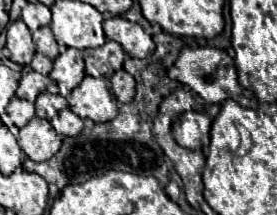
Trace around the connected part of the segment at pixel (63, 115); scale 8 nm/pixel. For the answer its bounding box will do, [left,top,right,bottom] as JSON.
[57,109,83,137]

